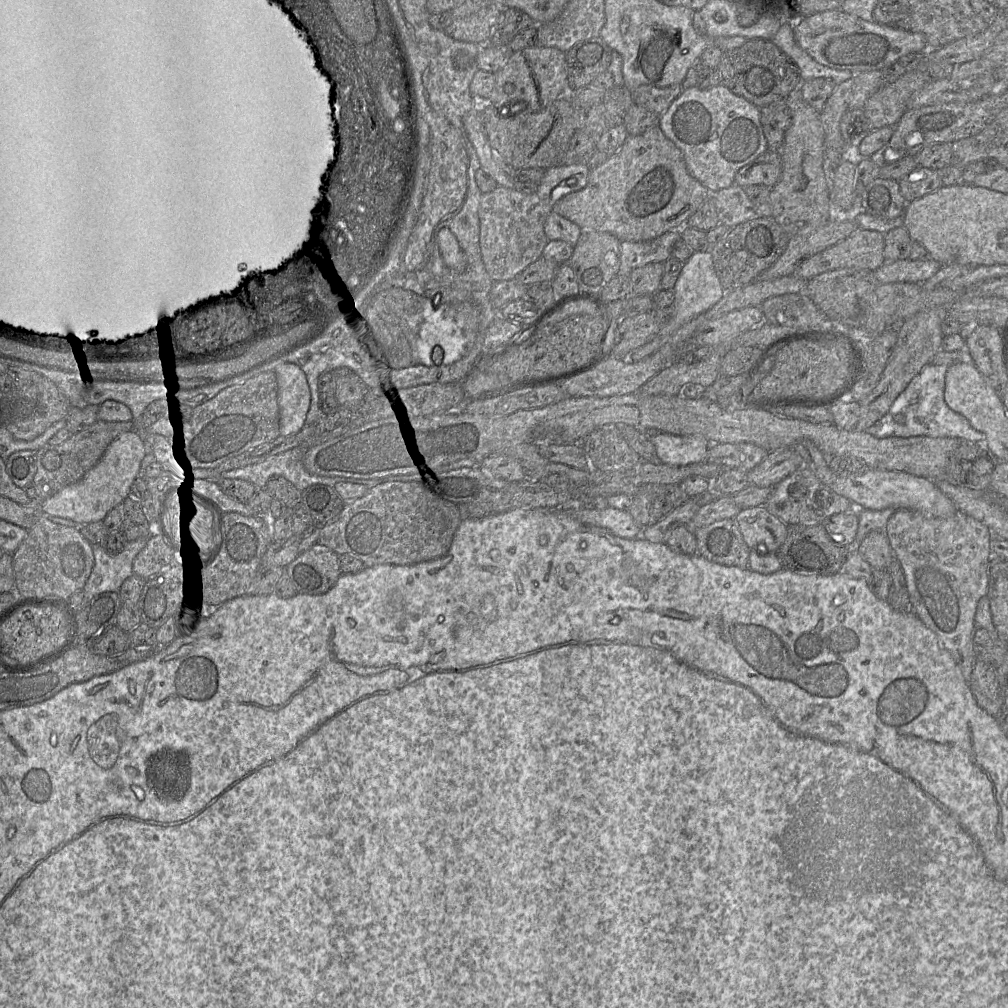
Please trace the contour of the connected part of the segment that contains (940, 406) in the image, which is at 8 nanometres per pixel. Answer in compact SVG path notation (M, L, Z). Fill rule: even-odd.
M927 365L895 399L889 411L866 432L885 439L890 437L910 438L917 436L931 438L958 438L963 441L986 445L986 437L974 429L962 415L951 410L945 402L945 377L949 365Z

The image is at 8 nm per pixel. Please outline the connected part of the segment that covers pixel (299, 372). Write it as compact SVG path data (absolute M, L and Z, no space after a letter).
M293 363L275 369L280 410L280 435L296 435L305 425L311 405L311 391L304 371Z

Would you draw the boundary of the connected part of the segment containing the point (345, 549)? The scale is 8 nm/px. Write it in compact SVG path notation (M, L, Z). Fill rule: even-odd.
M391 483L375 485L361 498L345 503L336 520L315 527L300 538L299 554L314 546L323 546L336 554L355 557L364 567L413 565L445 555L462 520L459 508L427 497L416 485Z

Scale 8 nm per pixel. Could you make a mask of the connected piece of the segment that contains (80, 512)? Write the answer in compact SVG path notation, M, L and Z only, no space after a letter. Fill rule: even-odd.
M136 430L121 434L108 445L101 459L82 479L64 487L40 504L41 515L68 519L78 526L104 520L130 494L144 457L144 444Z

